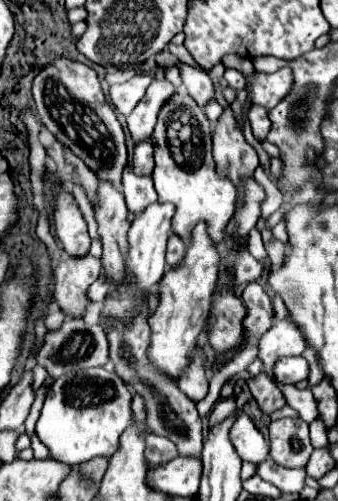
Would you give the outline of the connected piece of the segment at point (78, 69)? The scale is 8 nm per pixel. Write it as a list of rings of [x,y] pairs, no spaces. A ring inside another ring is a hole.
[[[58,58],[44,66],[34,78],[32,96],[42,124],[66,144],[98,180],[106,180],[116,190],[122,190],[122,172],[128,166],[126,136],[114,108],[104,98],[96,72],[82,62]]]

